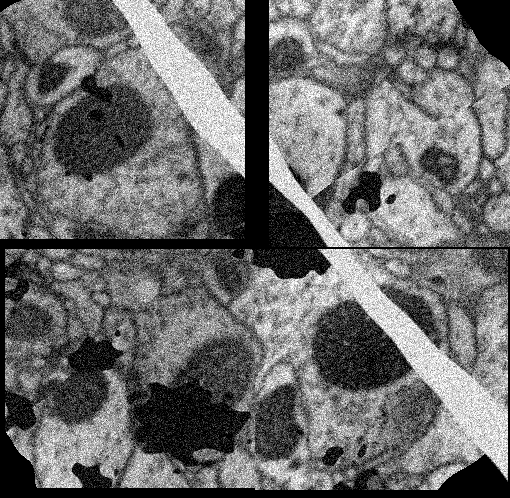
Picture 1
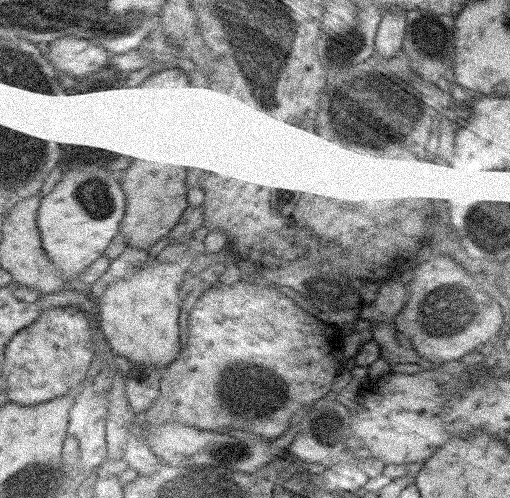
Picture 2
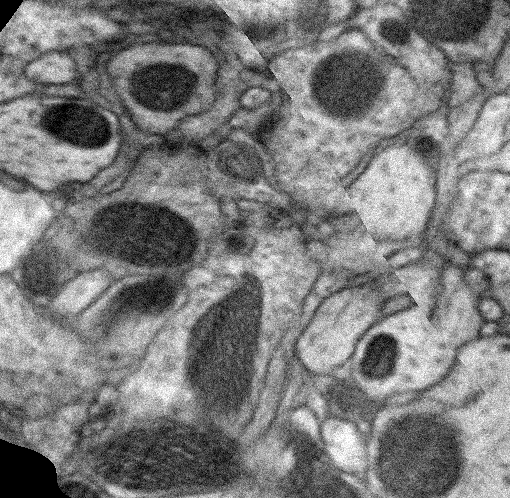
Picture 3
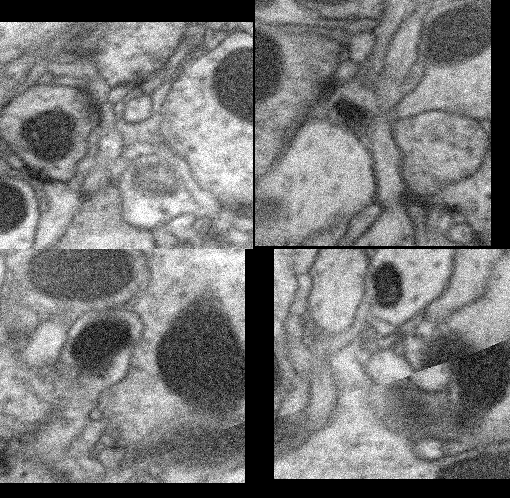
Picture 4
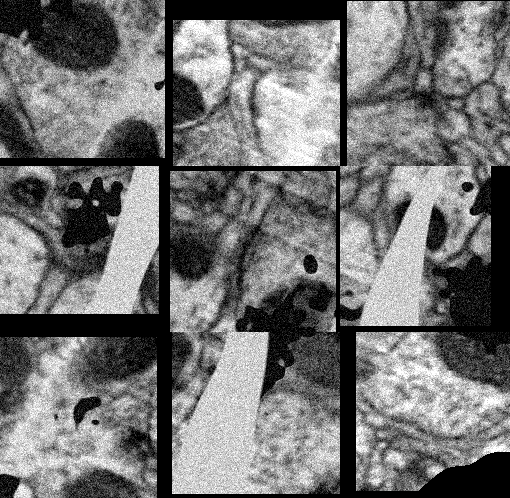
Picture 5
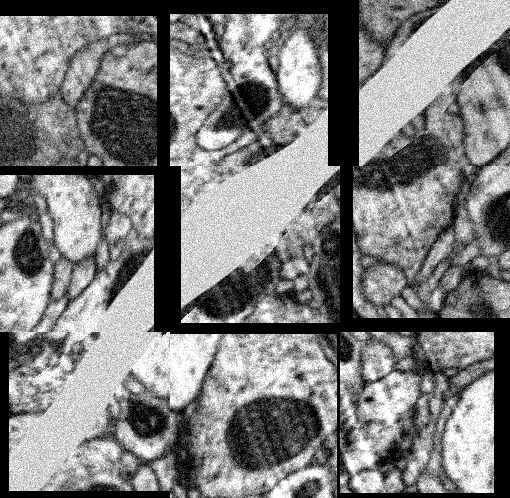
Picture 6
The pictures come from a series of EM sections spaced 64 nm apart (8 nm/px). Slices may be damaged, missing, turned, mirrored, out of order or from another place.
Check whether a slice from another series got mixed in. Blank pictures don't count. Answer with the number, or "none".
none

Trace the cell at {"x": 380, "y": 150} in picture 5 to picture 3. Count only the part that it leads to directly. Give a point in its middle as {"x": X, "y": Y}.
{"x": 163, "y": 83}

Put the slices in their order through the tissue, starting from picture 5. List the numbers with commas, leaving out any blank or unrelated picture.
5, 6, 1, 4, 3, 2

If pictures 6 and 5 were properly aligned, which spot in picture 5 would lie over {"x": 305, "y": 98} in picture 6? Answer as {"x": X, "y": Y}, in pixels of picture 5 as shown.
{"x": 274, "y": 70}

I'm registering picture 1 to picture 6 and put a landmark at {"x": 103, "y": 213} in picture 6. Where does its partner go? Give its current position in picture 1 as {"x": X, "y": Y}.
{"x": 378, "y": 236}

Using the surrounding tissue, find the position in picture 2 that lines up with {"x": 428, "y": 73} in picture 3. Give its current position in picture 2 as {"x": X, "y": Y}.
{"x": 175, "y": 439}

